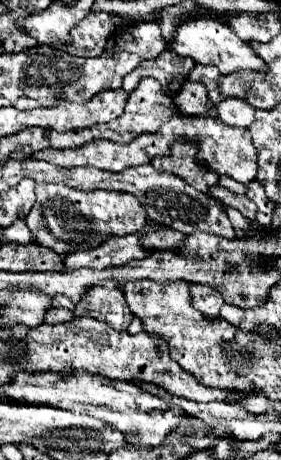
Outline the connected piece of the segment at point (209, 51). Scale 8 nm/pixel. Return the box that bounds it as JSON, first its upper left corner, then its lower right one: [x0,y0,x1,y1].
[169,17,265,75]

